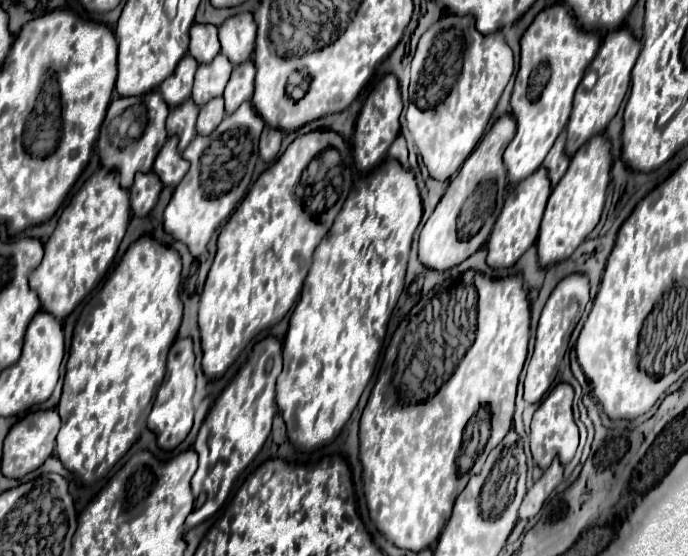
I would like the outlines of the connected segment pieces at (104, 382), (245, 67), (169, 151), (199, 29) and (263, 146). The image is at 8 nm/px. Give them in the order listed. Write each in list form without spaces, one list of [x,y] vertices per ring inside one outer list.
[[[142,235],[128,247],[104,287],[86,303],[74,327],[64,389],[56,407],[62,419],[56,455],[68,471],[78,475],[86,483],[104,477],[140,437],[140,425],[152,407],[152,399],[156,395],[156,389],[160,387],[160,381],[164,379],[166,355],[180,327],[180,281],[180,253],[174,247],[160,245],[150,235]]]
[[[244,61],[234,67],[232,77],[224,89],[224,101],[226,101],[226,113],[234,113],[242,101],[250,101],[254,93],[254,63]]]
[[[168,137],[168,141],[164,143],[164,147],[160,149],[160,153],[158,153],[156,161],[154,161],[152,171],[160,177],[160,181],[164,185],[176,187],[180,183],[180,179],[188,171],[188,161],[178,153],[176,137]]]
[[[194,23],[190,27],[190,55],[196,57],[198,63],[208,63],[220,51],[218,29],[214,25]]]
[[[268,125],[264,127],[258,149],[260,149],[260,157],[262,157],[266,163],[270,163],[270,161],[276,159],[278,151],[280,151],[280,141],[282,141],[282,137],[284,137],[284,133],[282,133],[280,129],[272,129],[272,127],[268,127]]]

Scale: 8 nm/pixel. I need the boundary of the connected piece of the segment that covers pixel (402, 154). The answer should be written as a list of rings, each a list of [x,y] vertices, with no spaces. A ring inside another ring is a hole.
[[[398,135],[396,141],[390,145],[388,155],[394,157],[394,159],[398,159],[404,167],[408,167],[408,149],[406,149],[406,139],[402,135]]]

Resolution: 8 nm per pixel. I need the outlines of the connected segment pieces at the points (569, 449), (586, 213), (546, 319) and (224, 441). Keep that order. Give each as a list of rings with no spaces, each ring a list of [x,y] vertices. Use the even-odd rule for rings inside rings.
[[[558,383],[548,397],[540,403],[540,407],[536,409],[534,417],[532,417],[532,431],[530,431],[530,449],[532,449],[532,457],[536,461],[536,465],[540,469],[546,469],[554,457],[560,459],[562,465],[570,463],[576,447],[578,447],[578,427],[574,423],[574,415],[572,415],[572,399],[574,399],[574,389],[568,383]]]
[[[602,133],[590,137],[590,141],[574,153],[566,175],[560,179],[560,183],[554,187],[548,199],[544,219],[540,225],[536,247],[542,267],[568,259],[574,253],[574,249],[588,237],[588,233],[598,225],[606,201],[606,187],[610,183],[610,167],[610,141]]]
[[[572,273],[568,277],[564,277],[556,289],[550,293],[540,321],[538,321],[538,331],[536,331],[536,345],[534,345],[534,353],[532,359],[526,367],[526,379],[524,379],[524,399],[528,403],[538,403],[542,401],[544,393],[550,389],[556,373],[558,373],[558,363],[562,361],[566,349],[568,349],[568,341],[570,341],[570,333],[578,315],[578,297],[576,297],[576,289],[590,289],[588,277],[584,273]]]
[[[268,335],[254,345],[242,369],[236,373],[232,383],[222,391],[222,395],[208,411],[194,443],[200,461],[190,483],[194,493],[194,509],[186,517],[186,529],[192,529],[194,525],[202,523],[222,507],[236,477],[262,449],[266,437],[270,435],[272,417],[276,413],[274,383],[280,369],[282,369],[282,343],[276,337]]]

